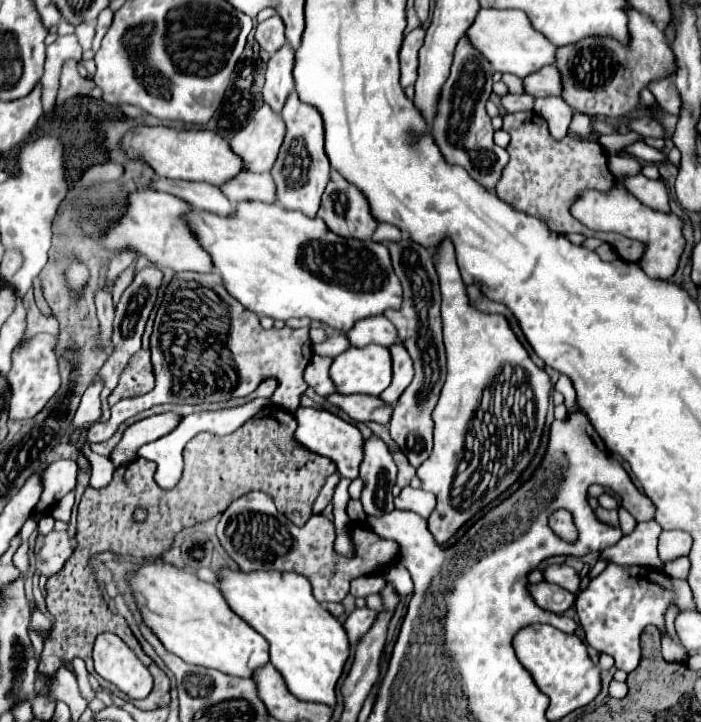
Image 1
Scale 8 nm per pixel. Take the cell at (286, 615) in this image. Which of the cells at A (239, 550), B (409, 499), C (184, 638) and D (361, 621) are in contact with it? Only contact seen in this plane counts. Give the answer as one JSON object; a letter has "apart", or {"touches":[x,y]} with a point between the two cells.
{"A":{"touches":[286,571]},"B":"apart","C":{"touches":[246,622]},"D":{"touches":[347,633]}}

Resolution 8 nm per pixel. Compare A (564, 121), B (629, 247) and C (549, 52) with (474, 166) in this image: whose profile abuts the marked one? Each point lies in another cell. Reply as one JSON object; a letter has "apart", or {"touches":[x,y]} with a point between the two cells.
{"A":"apart","B":{"touches":[500,177]},"C":{"touches":[480,52]}}

